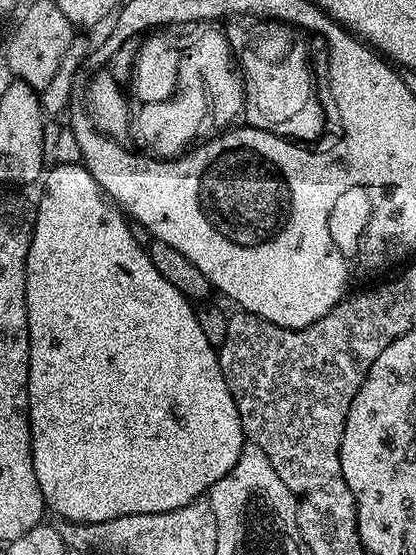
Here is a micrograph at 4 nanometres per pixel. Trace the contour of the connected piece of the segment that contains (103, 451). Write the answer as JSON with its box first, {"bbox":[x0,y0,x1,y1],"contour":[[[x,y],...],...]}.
{"bbox":[26,161,244,523],"contour":[[[78,161],[52,167],[51,171],[49,168],[45,172],[41,184],[42,196],[38,203],[36,199],[32,245],[28,249],[26,262],[26,308],[30,334],[30,444],[36,481],[40,481],[40,493],[47,508],[55,511],[59,520],[72,523],[103,523],[116,517],[168,513],[172,509],[199,502],[210,487],[229,473],[232,465],[236,465],[244,446],[242,422],[236,401],[232,401],[232,393],[224,381],[218,352],[200,330],[200,321],[196,321],[191,300],[184,298],[172,281],[164,281],[164,277],[160,277],[160,269],[152,265],[149,250],[141,247],[137,237],[130,232],[131,224],[127,216],[106,198],[88,169]]]}

